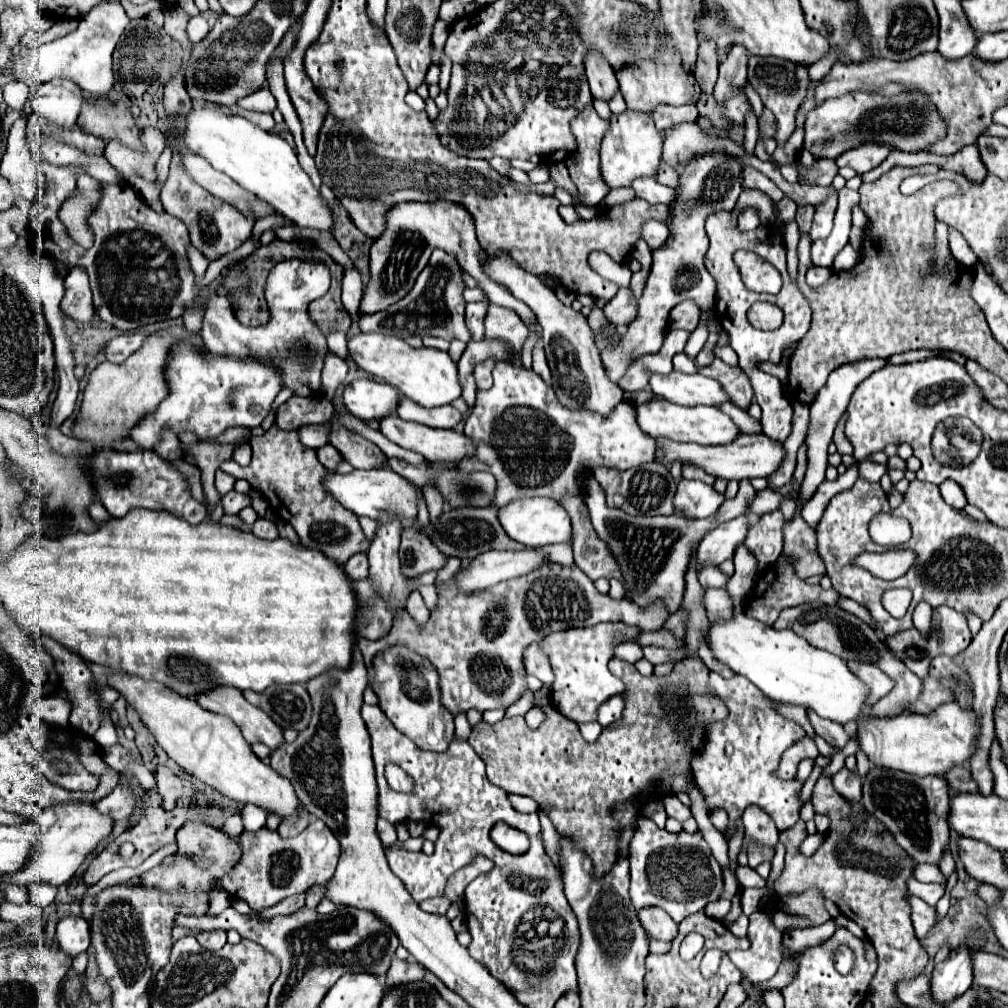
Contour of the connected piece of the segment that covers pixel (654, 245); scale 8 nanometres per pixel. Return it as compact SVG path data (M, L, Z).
M649 220L649 222L643 226L643 238L647 240L647 244L649 244L651 250L661 248L661 246L667 242L667 224Z

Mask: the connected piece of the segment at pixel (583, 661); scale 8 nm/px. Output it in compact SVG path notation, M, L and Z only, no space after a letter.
M603 622L587 628L569 628L563 632L549 634L543 640L541 648L547 654L555 672L555 682L551 688L555 708L577 724L595 720L597 708L607 698L623 692L623 682L615 678L607 668L609 660L615 656L615 646L621 642L635 642L639 634L641 630L637 626L625 622Z

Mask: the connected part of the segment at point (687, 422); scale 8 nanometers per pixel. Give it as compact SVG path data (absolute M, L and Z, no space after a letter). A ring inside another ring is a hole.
M657 398L655 402L647 402L641 406L635 406L637 410L637 422L653 438L669 438L675 442L695 442L701 446L719 446L719 444L731 444L741 432L735 426L735 422L721 412L721 408L713 406L699 406L699 408L683 408L679 404L671 404L663 398Z

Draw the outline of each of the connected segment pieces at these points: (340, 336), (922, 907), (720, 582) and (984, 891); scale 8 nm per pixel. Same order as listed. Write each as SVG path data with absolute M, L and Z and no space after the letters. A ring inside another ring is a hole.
M332 330L326 340L331 352L343 359L348 358L347 337L345 333Z
M909 896L907 900L911 902L911 918L913 918L917 938L923 940L929 934L929 930L935 926L935 922L937 922L937 910L933 906L925 904L917 896Z
M703 566L699 570L699 582L703 588L723 588L727 580L729 578L725 578L725 574L715 566Z
M983 884L983 886L979 886L979 896L981 896L988 905L993 905L1000 901L1001 891L999 888L991 886L991 884Z

